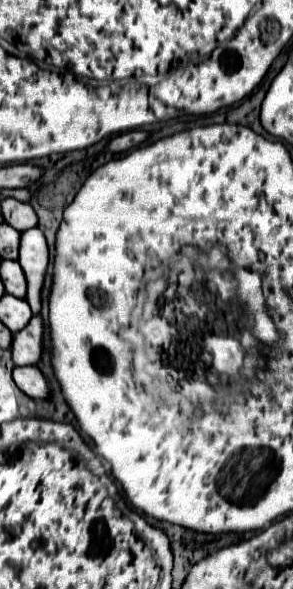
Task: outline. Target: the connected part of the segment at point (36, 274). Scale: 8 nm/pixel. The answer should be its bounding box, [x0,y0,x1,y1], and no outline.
[18,227,48,315]

